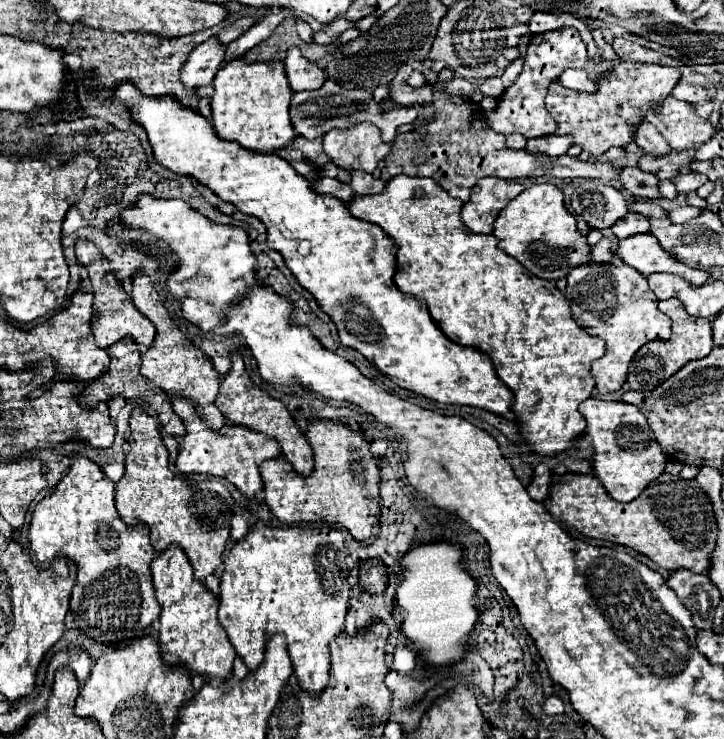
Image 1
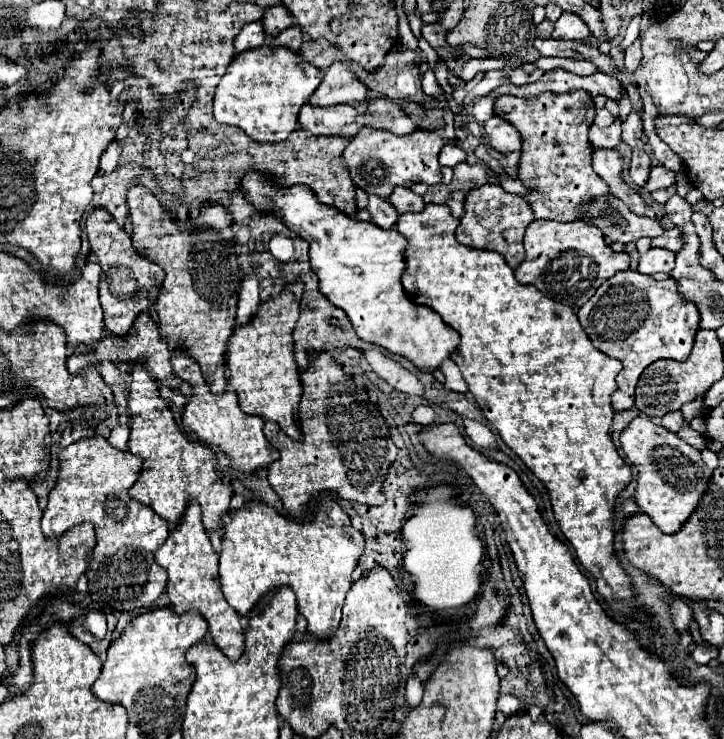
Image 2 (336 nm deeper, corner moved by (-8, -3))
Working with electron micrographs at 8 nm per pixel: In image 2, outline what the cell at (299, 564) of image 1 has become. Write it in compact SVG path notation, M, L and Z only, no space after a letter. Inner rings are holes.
M322 496L316 502L316 512L312 520L292 520L276 512L264 502L246 502L238 508L232 518L224 524L222 552L220 552L220 586L228 604L242 616L248 616L252 606L276 586L288 586L296 592L298 610L308 620L308 632L328 640L340 626L340 612L344 598L352 586L352 572L364 552L364 536L350 524L348 514L330 496Z

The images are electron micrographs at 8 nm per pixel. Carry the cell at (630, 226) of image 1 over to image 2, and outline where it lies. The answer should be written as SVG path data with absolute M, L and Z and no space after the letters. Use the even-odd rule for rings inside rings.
M680 228L666 230L662 236L652 238L652 246L666 248L670 252L680 252L680 248L682 248L682 230Z

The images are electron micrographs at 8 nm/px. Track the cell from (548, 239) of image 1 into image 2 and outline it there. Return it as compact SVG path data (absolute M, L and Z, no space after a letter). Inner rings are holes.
M536 220L526 230L524 248L526 260L516 268L516 280L520 284L536 286L544 296L570 306L572 310L586 304L604 280L630 268L630 256L626 252L614 252L604 242L602 232L584 222Z

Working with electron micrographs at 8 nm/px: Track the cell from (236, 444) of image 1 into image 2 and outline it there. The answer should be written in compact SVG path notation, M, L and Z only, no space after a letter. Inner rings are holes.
M178 344L174 348L170 362L172 362L174 374L178 378L190 382L190 386L192 386L192 396L186 400L186 408L182 412L184 432L190 438L202 440L208 446L222 448L228 454L228 458L232 460L232 468L236 468L236 470L254 472L258 468L270 466L274 462L274 450L270 448L270 444L262 432L264 418L244 414L238 406L236 394L230 390L226 390L222 394L212 394L202 372L200 372L200 366L196 364L196 360L190 360L190 356L182 350L182 344Z

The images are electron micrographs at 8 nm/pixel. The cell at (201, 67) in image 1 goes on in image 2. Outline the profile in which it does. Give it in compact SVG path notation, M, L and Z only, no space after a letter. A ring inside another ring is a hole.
M250 22L240 30L240 34L234 40L234 46L236 46L236 52L244 52L250 48L262 46L264 42L266 42L266 32L262 22Z

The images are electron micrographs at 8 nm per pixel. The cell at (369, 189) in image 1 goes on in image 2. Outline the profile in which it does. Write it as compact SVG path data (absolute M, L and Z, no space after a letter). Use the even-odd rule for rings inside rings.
M402 186L394 188L394 192L390 196L390 202L394 204L394 208L400 214L404 214L404 212L422 212L424 206L426 206L422 196L414 194L410 188L402 188Z

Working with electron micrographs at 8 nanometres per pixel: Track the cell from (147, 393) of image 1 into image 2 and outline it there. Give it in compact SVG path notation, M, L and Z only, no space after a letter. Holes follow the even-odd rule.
M142 312L136 318L136 324L132 324L132 332L128 332L128 336L124 336L122 344L96 344L92 348L78 348L72 352L72 356L68 356L66 366L70 374L80 372L82 368L90 366L90 364L98 364L102 360L110 360L110 362L130 362L130 364L138 364L142 368L148 368L148 372L154 376L154 380L158 380L160 384L166 384L170 388L178 388L184 396L188 396L192 392L192 386L180 378L174 376L172 366L170 366L170 348L166 342L162 342L158 324L152 320L152 316L148 312Z

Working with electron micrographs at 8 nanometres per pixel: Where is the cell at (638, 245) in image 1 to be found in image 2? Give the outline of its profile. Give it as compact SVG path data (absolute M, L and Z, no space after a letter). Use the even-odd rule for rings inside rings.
M650 248L646 254L640 256L638 272L642 274L656 274L656 272L666 272L670 274L674 268L674 252L662 250L662 248Z

